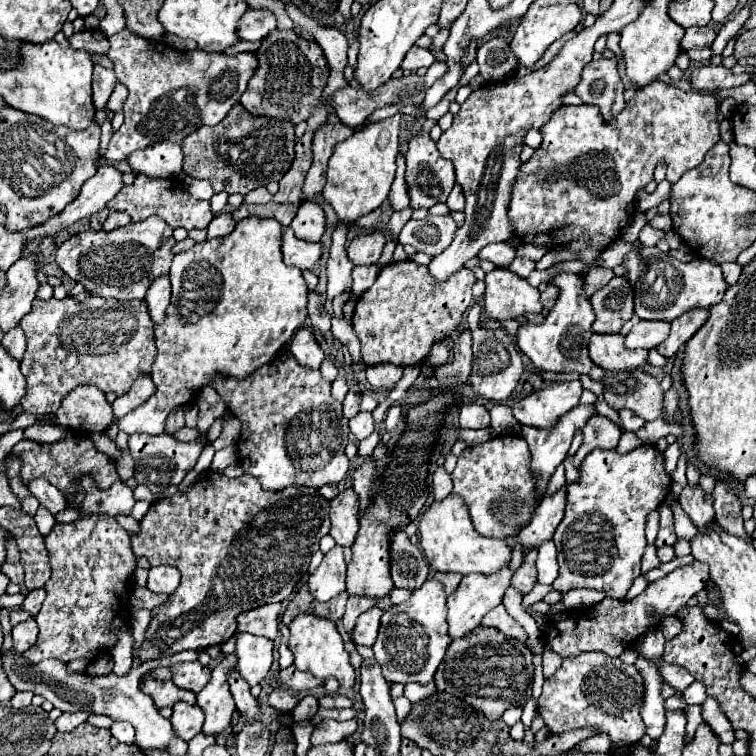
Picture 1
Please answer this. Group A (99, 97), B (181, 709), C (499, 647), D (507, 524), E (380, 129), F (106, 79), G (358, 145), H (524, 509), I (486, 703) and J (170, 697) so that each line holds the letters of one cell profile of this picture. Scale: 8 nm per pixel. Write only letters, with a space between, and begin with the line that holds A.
A F
B
C I
D H
E G
J

